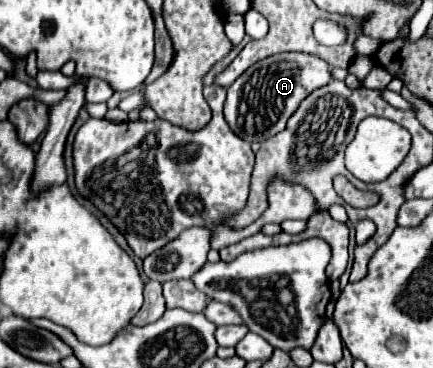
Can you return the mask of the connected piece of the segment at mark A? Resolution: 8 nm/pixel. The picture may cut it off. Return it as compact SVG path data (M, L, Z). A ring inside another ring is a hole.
M281 52L247 68L227 90L225 120L231 130L247 142L263 142L279 134L299 102L313 90L331 82L331 64L315 54Z

